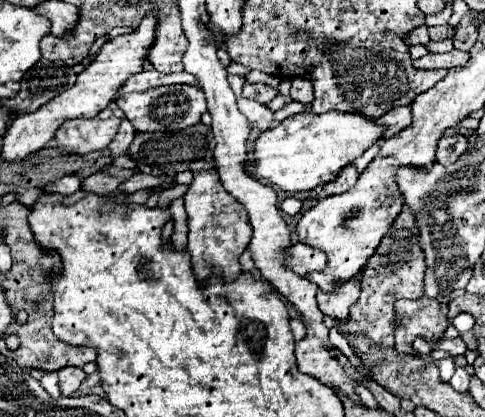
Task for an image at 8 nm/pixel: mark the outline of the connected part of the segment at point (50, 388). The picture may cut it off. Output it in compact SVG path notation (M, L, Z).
M46 371L43 374L43 378L41 378L41 386L49 392L49 396L53 396L53 398L59 398L59 396L61 396L61 394L59 394L57 372Z

